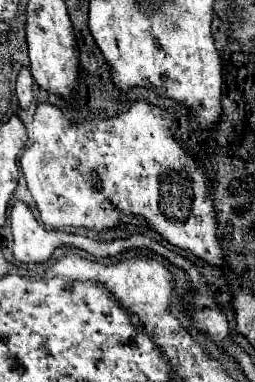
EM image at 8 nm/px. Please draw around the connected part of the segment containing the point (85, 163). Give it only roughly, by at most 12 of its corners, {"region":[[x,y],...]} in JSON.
{"region":[[144,101],[72,125],[20,157],[44,225],[142,217],[224,265],[202,169]]}

